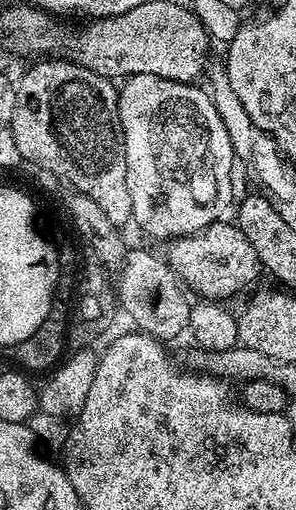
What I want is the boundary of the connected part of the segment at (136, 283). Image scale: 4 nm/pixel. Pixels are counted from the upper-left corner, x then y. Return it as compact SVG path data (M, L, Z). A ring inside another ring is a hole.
M137 248L126 251L125 262L119 269L119 275L115 280L115 291L117 294L117 302L120 311L126 312L133 319L132 327L140 330L147 336L153 336L162 342L170 342L176 338L180 332L184 333L189 327L189 310L191 307L190 297L187 295L186 289L178 280L173 268L170 266L168 259L164 255L156 256L153 252L148 252L145 248Z

